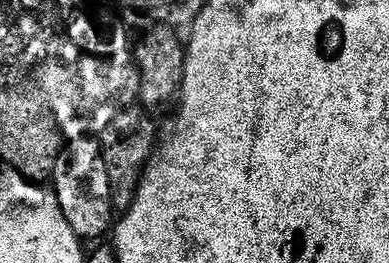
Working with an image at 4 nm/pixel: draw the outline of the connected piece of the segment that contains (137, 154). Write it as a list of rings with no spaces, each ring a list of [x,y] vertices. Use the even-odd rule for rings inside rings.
[[[134,103],[119,115],[115,115],[115,119],[111,119],[111,123],[107,123],[105,130],[99,134],[103,167],[107,167],[109,194],[114,210],[128,209],[129,204],[135,199],[141,174],[144,173],[145,166],[148,165],[159,141],[157,125],[158,122],[150,113],[146,113],[140,104]]]

